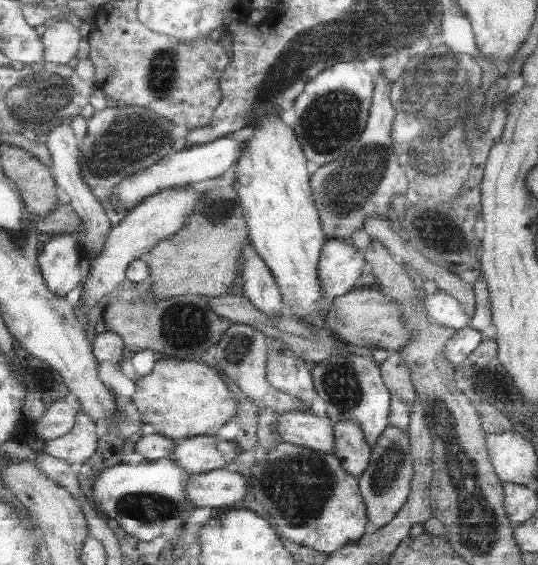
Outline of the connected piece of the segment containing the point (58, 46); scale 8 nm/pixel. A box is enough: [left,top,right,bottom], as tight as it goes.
[43,19,83,66]

